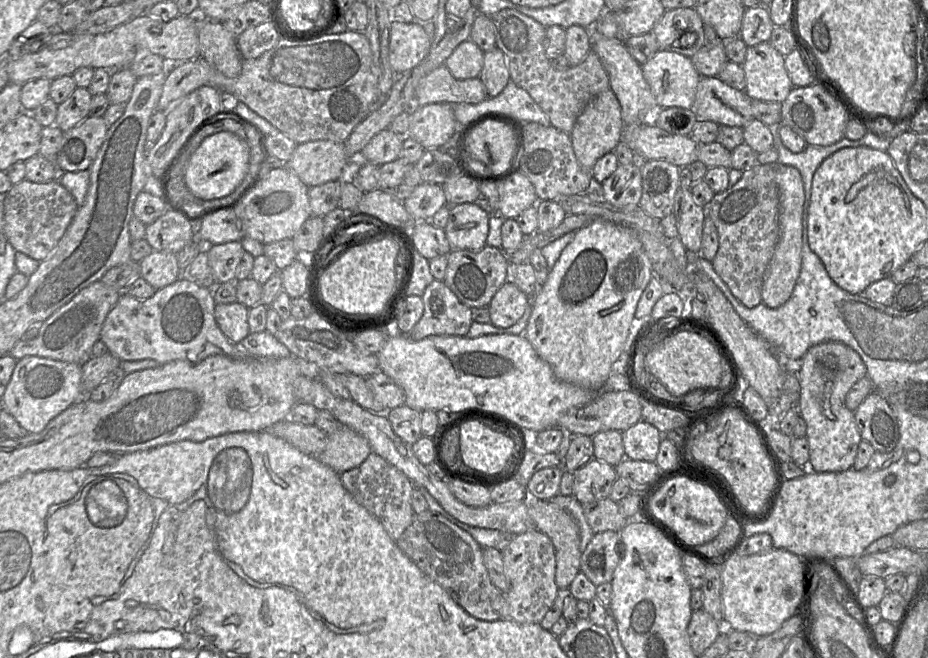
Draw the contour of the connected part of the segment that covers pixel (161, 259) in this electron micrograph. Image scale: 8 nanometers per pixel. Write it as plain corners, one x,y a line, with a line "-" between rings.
152,251
139,262
139,275
155,290
168,286
179,279
176,254

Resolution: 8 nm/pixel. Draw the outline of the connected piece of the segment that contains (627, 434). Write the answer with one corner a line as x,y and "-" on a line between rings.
640,420
622,431
625,458
655,462
663,434
652,424

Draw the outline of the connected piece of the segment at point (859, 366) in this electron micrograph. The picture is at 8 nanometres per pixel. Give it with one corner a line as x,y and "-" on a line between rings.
828,341
812,346
793,366
800,381
798,412
807,424
808,469
814,472
843,472
850,469
862,438
854,412
845,406
845,397
852,385
867,375
864,361
844,343

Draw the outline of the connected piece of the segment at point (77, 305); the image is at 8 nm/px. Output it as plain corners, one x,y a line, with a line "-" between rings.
100,280
90,284
48,317
34,339
21,338
8,354
16,360
25,356
38,356
83,365
93,357
92,347
100,340
103,323
122,292

